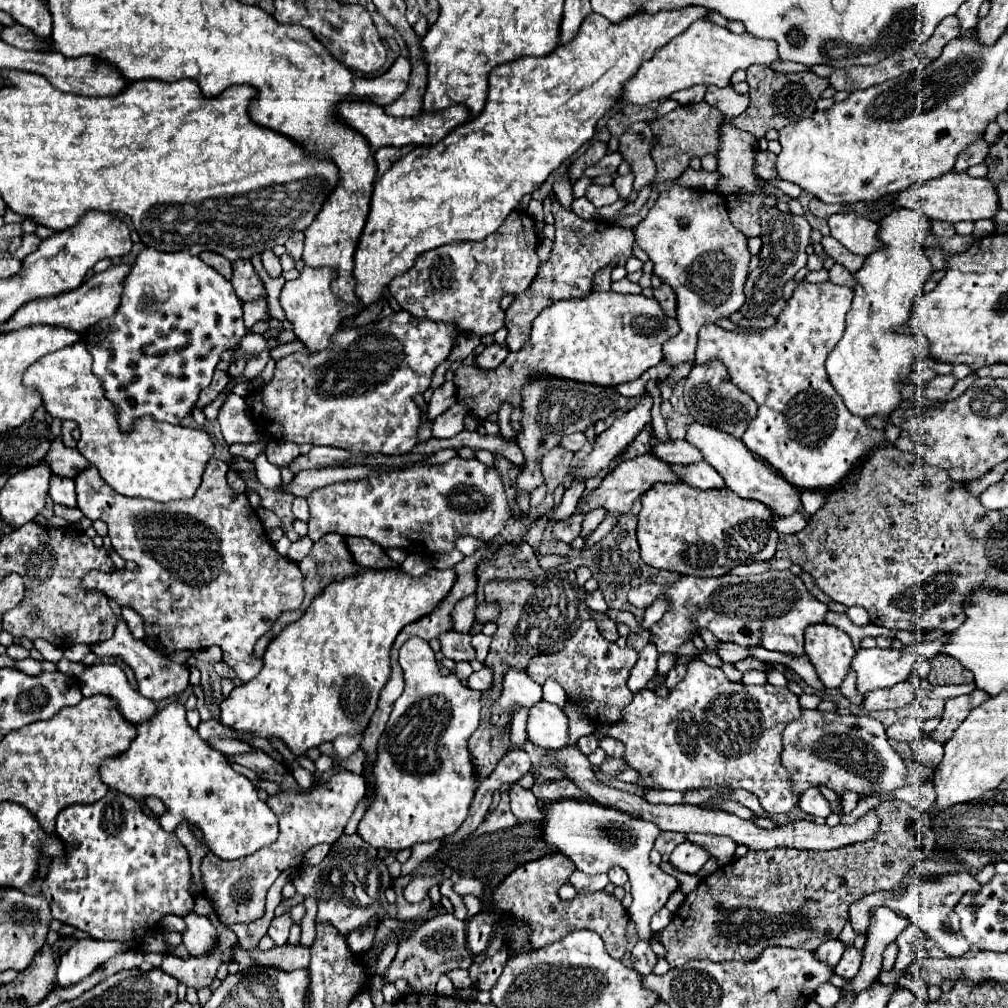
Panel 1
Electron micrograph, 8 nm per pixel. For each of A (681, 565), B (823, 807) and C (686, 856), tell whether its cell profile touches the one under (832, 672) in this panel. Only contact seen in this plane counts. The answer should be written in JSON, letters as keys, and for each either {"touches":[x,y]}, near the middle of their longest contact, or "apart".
{"A":"apart","B":"apart","C":"apart"}

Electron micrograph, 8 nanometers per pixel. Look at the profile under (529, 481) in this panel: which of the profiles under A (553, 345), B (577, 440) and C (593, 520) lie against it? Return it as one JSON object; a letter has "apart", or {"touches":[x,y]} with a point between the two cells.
{"A":{"touches":[561,377]},"B":{"touches":[570,434]},"C":"apart"}

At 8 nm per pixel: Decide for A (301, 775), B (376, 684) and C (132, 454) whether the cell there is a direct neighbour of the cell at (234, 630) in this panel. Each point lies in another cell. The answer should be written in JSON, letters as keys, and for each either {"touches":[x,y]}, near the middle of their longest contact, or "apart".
{"A":"apart","B":{"touches":[256,674]},"C":{"touches":[145,497]}}

